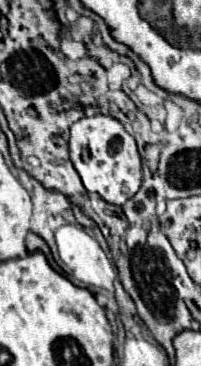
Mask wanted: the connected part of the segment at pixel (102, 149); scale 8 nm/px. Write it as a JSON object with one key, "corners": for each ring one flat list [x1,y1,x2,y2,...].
{"corners":[[95,114,77,120,71,126,69,156,87,192,99,194,113,206,123,206,141,186,141,156,137,152,135,138,123,130,119,120,111,116]]}

